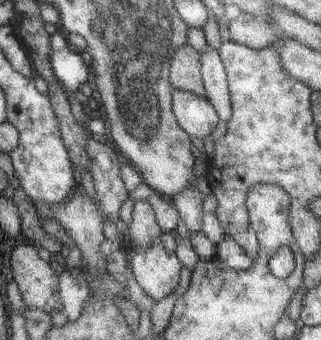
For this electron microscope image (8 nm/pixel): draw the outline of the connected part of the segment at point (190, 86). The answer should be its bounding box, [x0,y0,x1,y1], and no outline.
[168,43,206,98]

